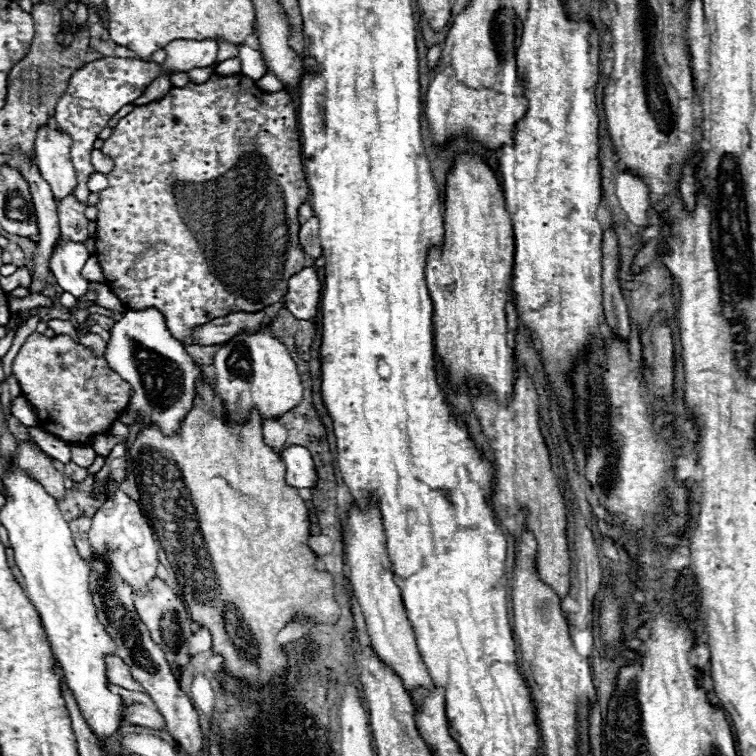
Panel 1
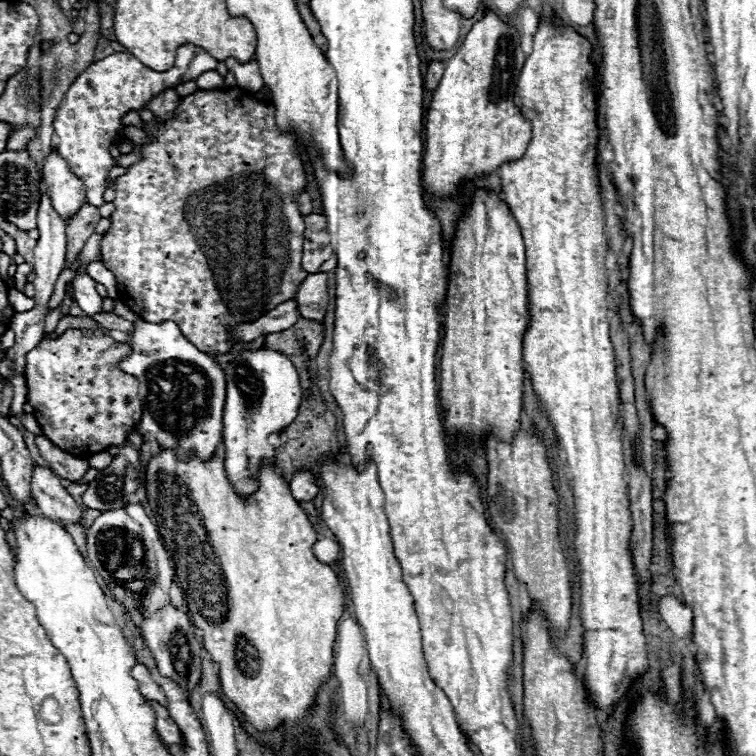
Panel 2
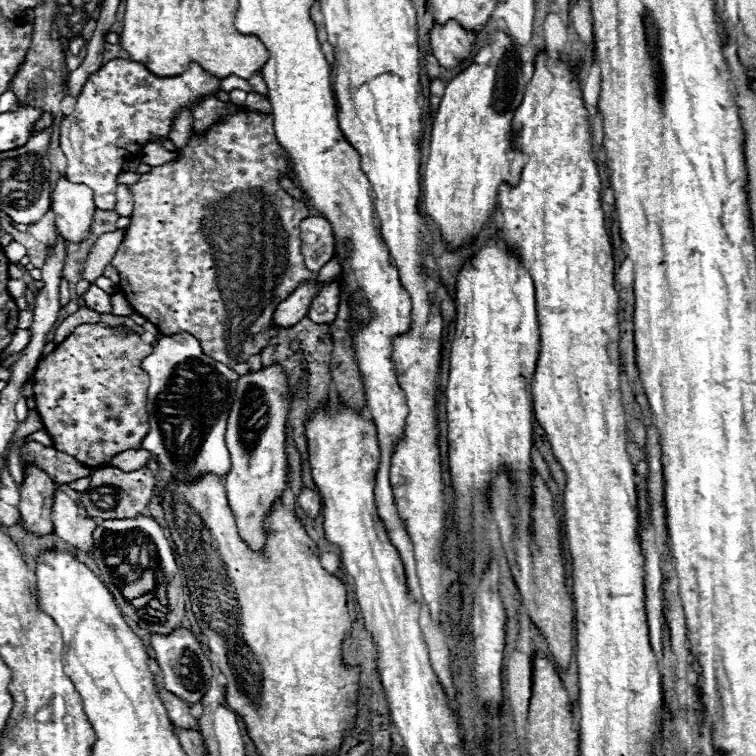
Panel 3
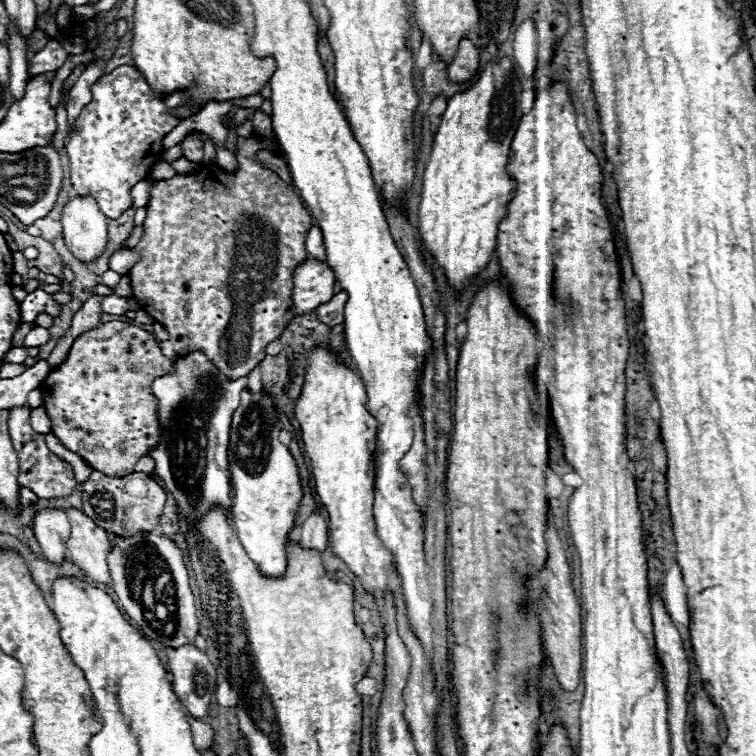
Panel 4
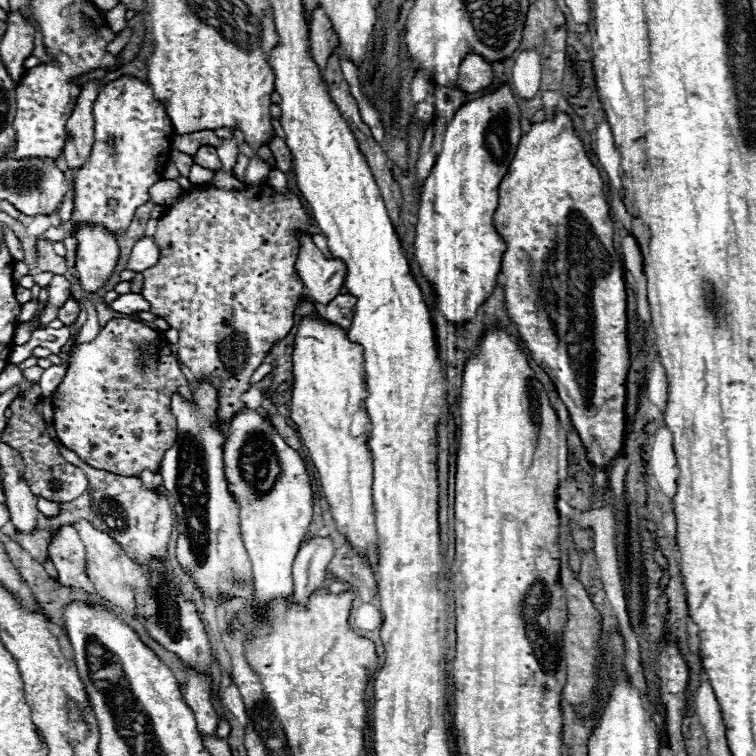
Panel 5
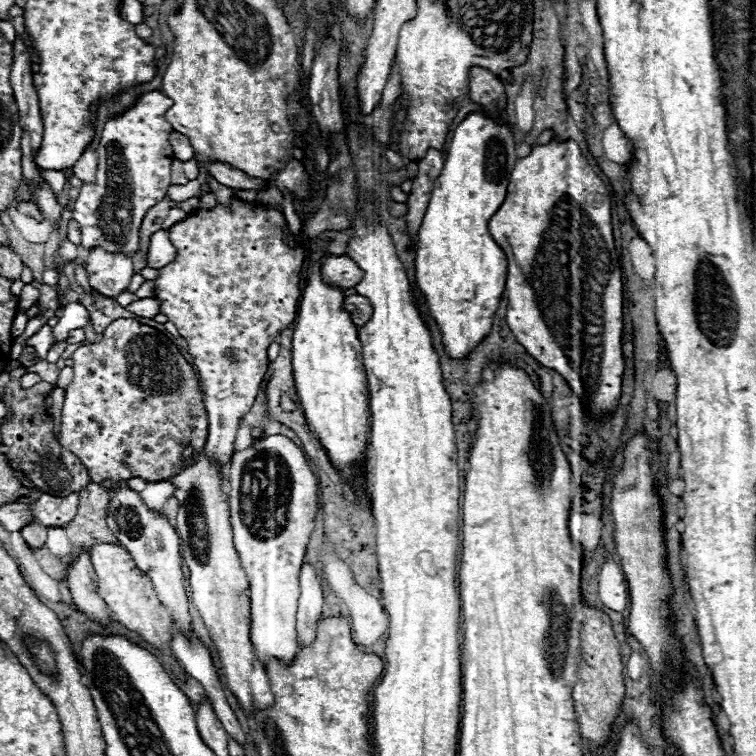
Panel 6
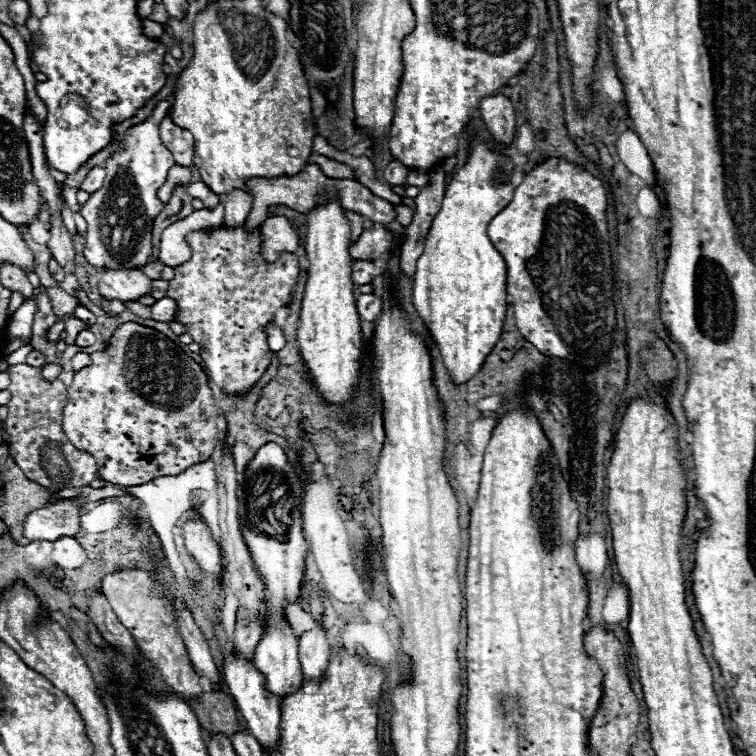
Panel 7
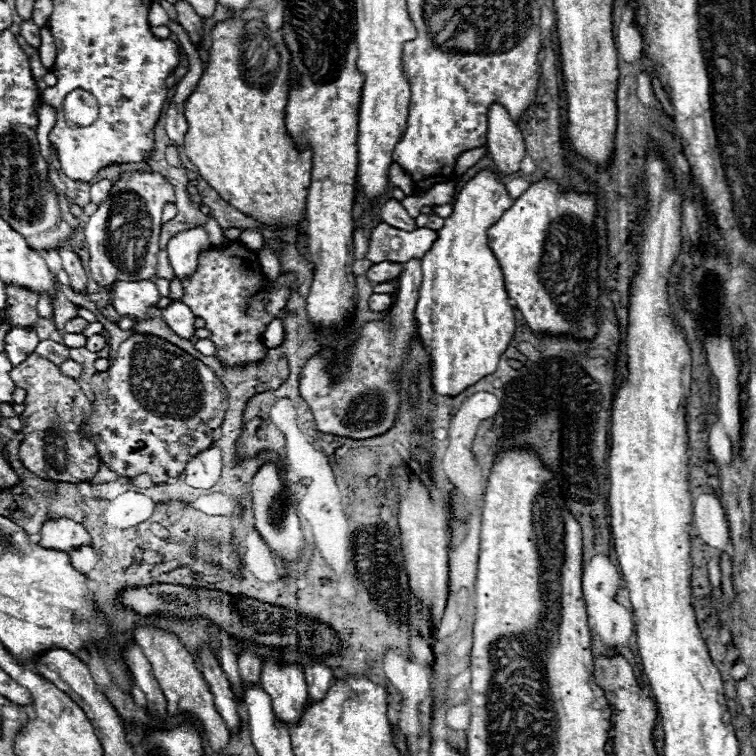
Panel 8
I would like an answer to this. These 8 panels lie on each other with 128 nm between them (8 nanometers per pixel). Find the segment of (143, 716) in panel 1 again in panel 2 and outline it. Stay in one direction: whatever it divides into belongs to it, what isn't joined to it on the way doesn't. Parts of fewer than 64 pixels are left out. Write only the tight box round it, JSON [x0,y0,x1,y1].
[150,702,184,746]

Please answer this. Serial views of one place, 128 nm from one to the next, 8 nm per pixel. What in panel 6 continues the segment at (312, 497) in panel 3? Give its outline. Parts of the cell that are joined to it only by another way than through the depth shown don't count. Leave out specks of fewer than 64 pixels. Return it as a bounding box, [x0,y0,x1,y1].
[298,562,324,646]

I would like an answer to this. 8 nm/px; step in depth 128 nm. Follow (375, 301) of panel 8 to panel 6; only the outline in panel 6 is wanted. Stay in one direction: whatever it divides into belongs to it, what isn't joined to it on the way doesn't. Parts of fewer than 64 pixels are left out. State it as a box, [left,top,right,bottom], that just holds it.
[344,294,372,326]

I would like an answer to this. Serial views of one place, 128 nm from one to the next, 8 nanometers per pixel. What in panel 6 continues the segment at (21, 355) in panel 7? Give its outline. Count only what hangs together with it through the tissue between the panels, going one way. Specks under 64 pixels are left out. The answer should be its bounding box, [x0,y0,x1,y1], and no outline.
[24,324,54,360]

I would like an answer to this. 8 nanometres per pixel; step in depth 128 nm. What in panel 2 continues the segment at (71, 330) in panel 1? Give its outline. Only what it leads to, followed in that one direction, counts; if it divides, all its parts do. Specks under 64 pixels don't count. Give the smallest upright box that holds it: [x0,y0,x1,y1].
[54,316,98,336]

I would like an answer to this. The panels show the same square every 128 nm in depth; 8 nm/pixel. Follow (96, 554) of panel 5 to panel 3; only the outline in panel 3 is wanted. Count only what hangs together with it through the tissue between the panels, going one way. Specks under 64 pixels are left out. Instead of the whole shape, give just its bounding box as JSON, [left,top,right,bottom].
[52,490,96,552]

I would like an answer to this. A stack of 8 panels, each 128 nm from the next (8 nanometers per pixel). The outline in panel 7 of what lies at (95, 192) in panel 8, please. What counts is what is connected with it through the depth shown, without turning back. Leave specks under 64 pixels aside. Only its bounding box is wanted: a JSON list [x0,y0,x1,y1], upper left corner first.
[80,168,106,194]

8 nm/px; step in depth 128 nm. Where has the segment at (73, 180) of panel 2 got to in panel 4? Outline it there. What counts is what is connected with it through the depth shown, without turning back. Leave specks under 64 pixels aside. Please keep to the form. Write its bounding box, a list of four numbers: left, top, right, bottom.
[60,196,108,262]

